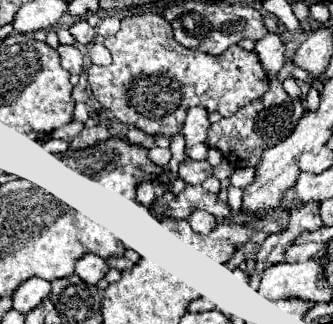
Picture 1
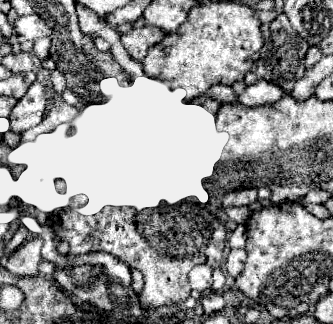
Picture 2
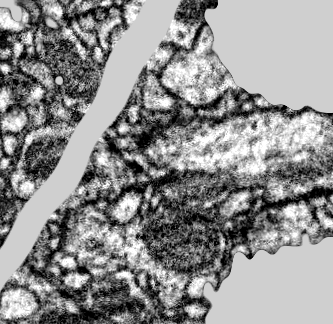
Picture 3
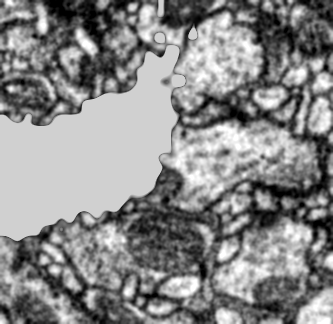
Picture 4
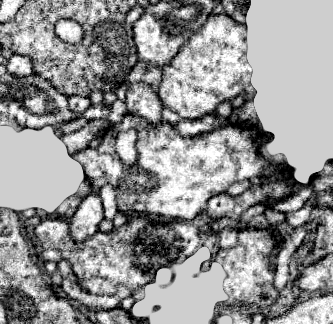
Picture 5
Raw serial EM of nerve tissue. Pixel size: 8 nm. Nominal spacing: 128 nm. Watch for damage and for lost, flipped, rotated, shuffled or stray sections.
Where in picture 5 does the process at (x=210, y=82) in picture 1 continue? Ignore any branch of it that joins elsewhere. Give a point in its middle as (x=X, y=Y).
(x=146, y=249)

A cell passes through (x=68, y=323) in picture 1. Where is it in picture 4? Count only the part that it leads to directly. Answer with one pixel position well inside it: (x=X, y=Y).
(x=275, y=31)

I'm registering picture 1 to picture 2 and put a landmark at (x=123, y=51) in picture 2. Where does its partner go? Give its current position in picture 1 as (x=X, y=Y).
(x=245, y=246)

